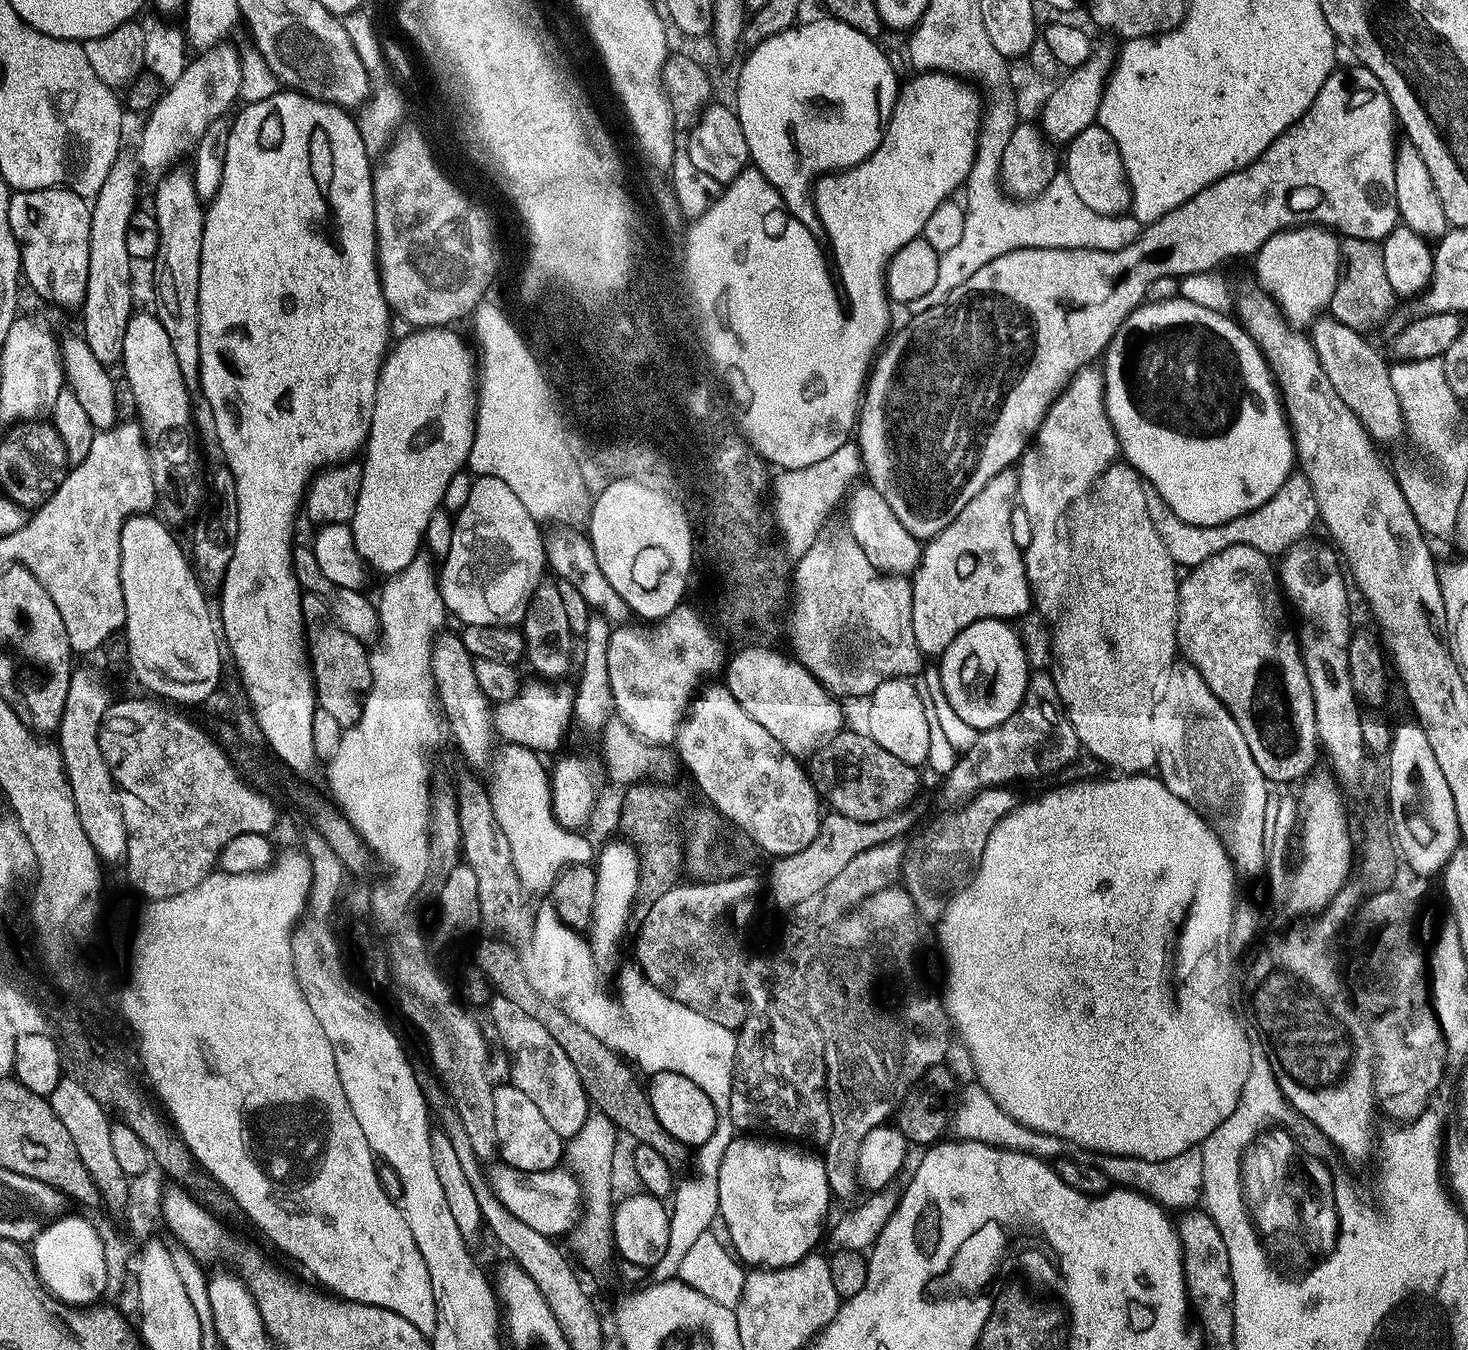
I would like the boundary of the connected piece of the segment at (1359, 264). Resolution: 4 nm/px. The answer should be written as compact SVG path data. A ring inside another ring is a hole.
M1347 238L1341 241L1341 274L1328 310L1336 320L1356 332L1370 332L1389 316L1396 302L1395 292L1386 277L1383 252L1383 247L1377 241Z

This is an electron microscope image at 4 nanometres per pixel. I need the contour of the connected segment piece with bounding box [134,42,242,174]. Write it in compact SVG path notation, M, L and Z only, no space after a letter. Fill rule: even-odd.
M221 42L214 45L213 48L201 51L197 56L200 56L197 58L197 60L192 58L187 61L185 69L182 70L182 76L178 78L178 80L173 84L167 85L166 91L163 93L157 103L153 105L151 111L147 113L146 119L148 119L148 121L145 122L144 129L142 129L140 132L140 145L137 146L136 152L134 152L134 159L137 165L143 169L143 171L145 168L145 170L148 172L156 172L155 174L160 174L165 170L171 169L173 165L179 161L176 159L178 159L179 156L183 154L183 152L191 153L193 149L195 149L196 141L199 140L200 135L204 133L206 126L210 126L210 122L221 119L221 117L225 115L224 111L226 111L232 103L237 103L238 97L240 95L240 61L242 56L241 53L236 53L236 48L234 45L232 45L232 42Z

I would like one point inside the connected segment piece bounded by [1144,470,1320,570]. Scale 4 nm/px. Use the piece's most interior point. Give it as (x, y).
(1283, 520)

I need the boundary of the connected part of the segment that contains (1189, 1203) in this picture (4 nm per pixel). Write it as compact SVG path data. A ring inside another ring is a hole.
M1199 1147L1182 1150L1182 1154L1174 1154L1174 1158L1165 1160L1143 1160L1129 1156L1102 1156L1091 1157L1090 1163L1106 1174L1113 1185L1129 1188L1131 1192L1141 1192L1149 1196L1156 1204L1165 1210L1180 1208L1192 1210L1202 1200L1202 1154Z

